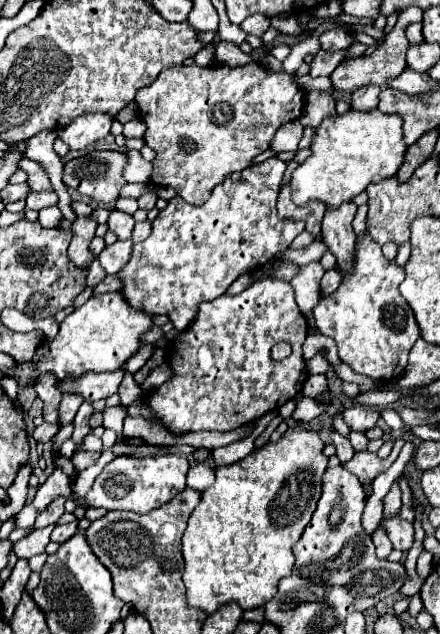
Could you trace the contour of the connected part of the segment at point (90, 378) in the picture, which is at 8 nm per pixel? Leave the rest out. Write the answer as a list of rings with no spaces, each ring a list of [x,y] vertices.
[[[122,370],[104,372],[104,374],[84,374],[84,378],[68,380],[68,382],[64,382],[64,386],[60,386],[60,382],[58,382],[58,390],[60,392],[78,392],[84,400],[96,402],[96,400],[116,394],[118,386],[122,382],[122,376],[124,376]]]

